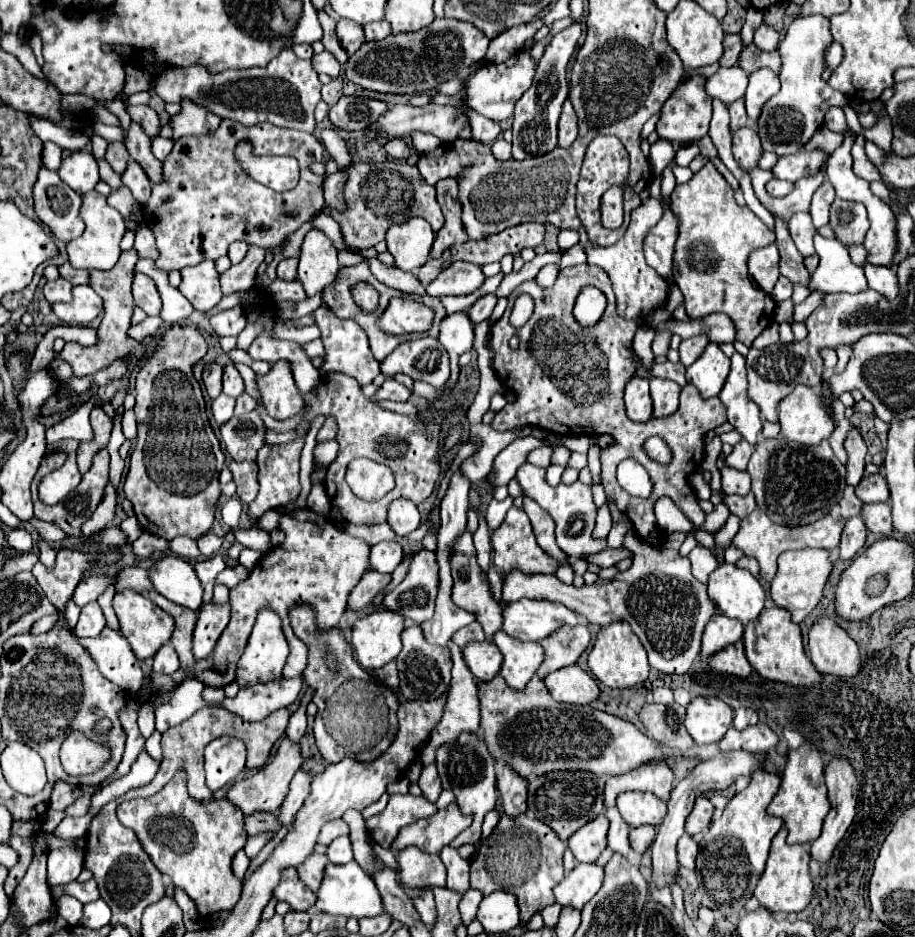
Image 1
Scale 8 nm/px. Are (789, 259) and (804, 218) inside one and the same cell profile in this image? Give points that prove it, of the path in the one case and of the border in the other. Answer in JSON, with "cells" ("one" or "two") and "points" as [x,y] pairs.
{"cells":"two","points":[[787,222],[787,224],[789,225],[789,232],[792,236],[792,239],[794,240],[796,249],[798,249],[798,251],[805,258]]}

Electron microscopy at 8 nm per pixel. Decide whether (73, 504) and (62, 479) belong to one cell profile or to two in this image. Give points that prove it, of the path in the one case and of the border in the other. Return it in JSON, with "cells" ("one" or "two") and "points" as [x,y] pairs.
{"cells":"two","points":[[42,501],[45,505],[56,505],[56,503],[59,503],[63,496],[67,496],[71,488],[76,488],[80,484],[81,474]]}

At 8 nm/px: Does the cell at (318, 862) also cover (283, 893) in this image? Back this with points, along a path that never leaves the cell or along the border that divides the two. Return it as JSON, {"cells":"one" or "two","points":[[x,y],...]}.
{"cells":"two","points":[[296,868],[296,871],[299,873],[300,879],[312,891],[317,892]]}

